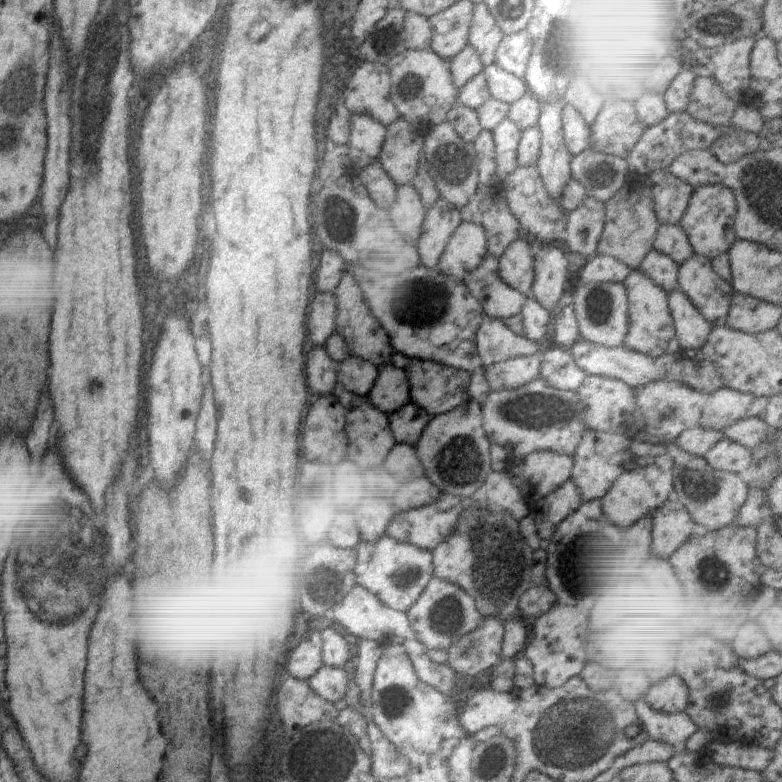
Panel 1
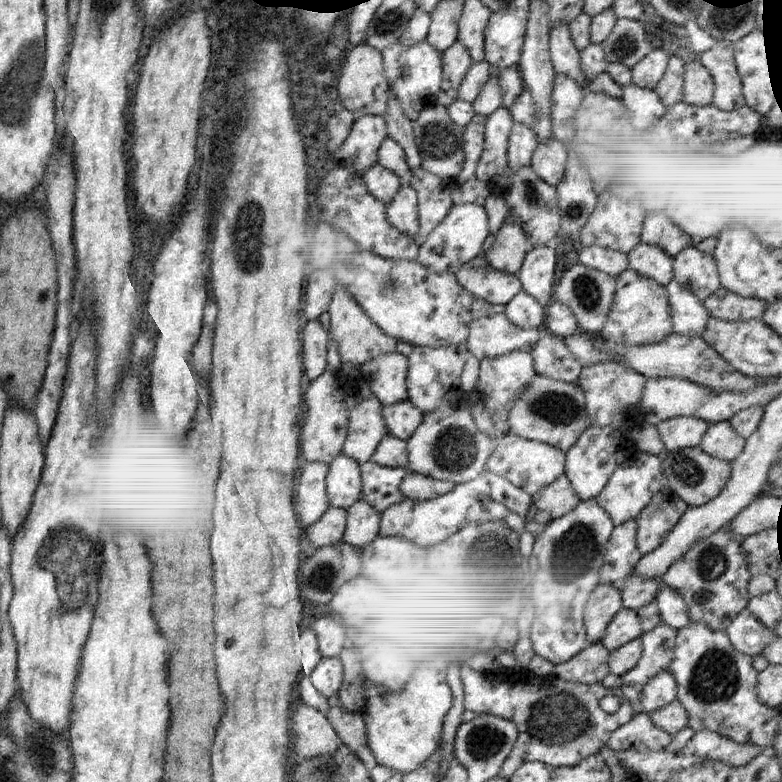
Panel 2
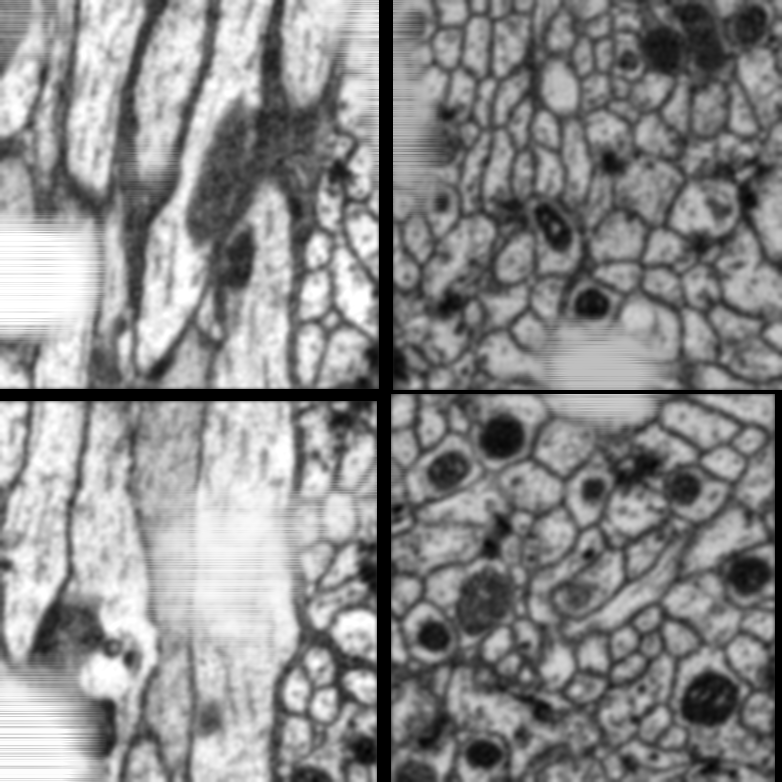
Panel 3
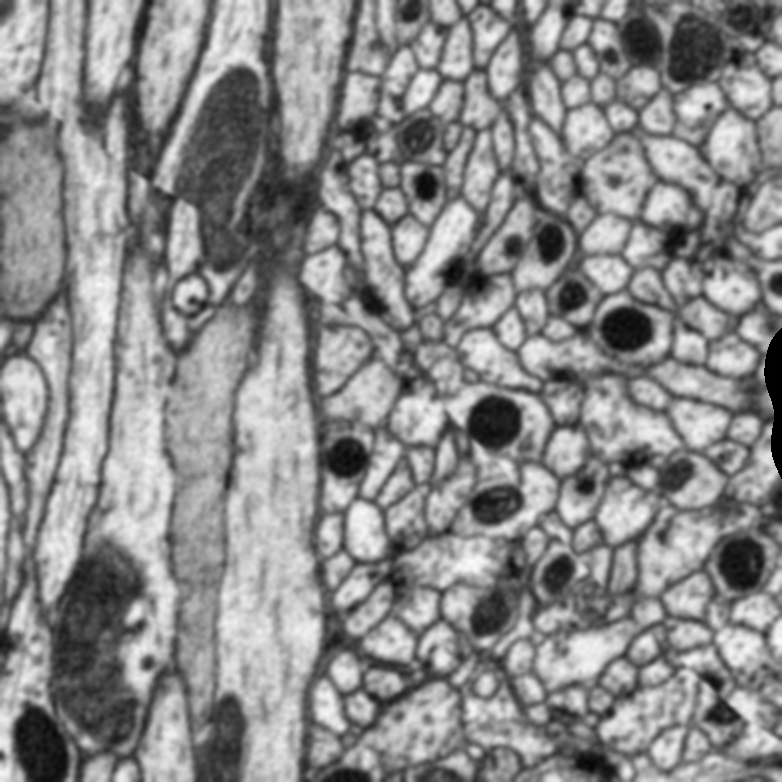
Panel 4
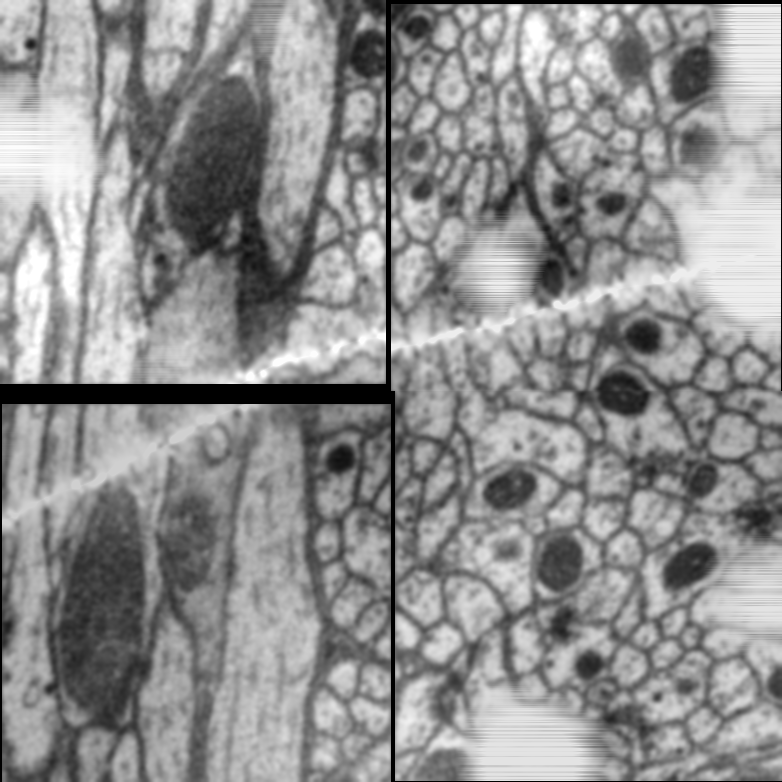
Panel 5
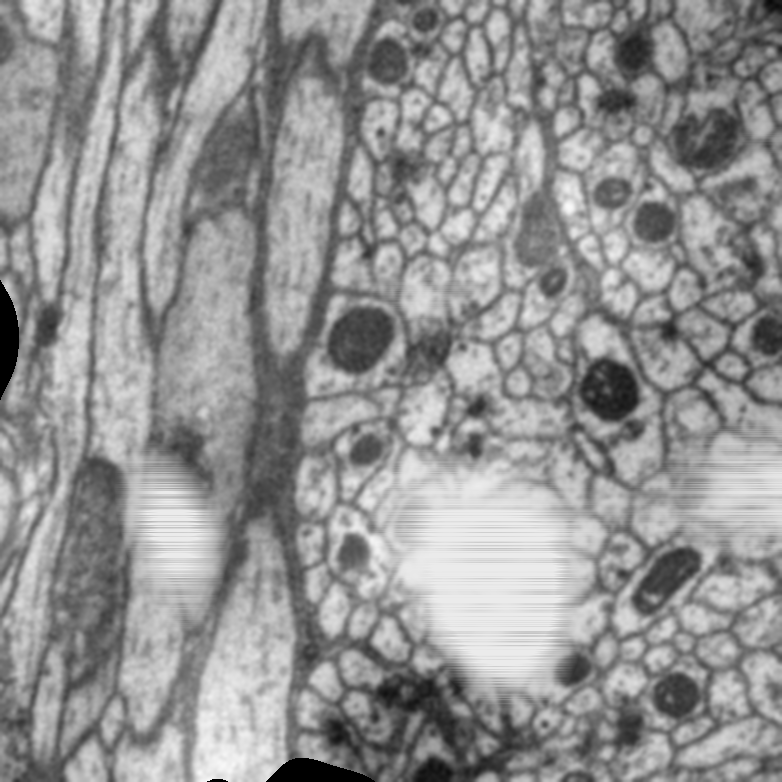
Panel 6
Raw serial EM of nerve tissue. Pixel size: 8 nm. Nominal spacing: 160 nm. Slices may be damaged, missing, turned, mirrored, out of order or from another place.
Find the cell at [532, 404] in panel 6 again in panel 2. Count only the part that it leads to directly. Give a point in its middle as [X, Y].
[492, 337]

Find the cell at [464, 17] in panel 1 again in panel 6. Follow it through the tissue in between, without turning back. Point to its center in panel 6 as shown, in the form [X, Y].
[435, 58]

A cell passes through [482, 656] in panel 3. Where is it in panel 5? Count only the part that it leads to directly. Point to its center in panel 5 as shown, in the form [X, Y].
[526, 645]

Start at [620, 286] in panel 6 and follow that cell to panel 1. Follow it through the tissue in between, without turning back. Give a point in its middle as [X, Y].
[601, 269]

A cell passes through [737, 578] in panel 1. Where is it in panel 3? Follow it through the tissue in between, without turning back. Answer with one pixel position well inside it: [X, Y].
[702, 602]

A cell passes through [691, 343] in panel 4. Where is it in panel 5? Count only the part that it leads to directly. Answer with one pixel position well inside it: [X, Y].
[715, 379]

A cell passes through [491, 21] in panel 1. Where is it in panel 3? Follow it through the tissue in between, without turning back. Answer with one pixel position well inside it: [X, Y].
[476, 57]

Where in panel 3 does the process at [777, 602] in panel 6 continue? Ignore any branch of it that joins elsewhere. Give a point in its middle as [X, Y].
[767, 626]

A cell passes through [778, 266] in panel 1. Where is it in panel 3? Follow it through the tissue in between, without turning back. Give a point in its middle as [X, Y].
[750, 284]

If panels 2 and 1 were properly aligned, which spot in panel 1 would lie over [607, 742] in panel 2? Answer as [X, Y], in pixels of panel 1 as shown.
[613, 757]

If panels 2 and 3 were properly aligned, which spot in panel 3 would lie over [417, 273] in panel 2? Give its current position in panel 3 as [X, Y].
[425, 286]

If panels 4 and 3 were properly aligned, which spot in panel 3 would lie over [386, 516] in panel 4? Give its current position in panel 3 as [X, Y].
[360, 515]

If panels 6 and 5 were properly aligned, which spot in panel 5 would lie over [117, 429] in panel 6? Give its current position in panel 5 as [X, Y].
[109, 449]

